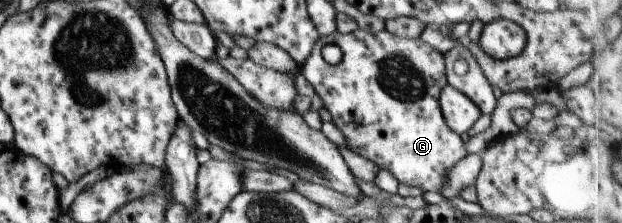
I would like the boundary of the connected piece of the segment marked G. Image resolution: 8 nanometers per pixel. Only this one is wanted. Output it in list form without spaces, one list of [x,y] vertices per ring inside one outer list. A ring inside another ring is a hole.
[[[358,28],[349,34],[336,31],[318,38],[299,72],[314,87],[322,107],[331,115],[332,123],[342,131],[346,147],[364,155],[380,170],[390,171],[395,183],[420,187],[424,192],[439,192],[450,169],[468,155],[465,143],[448,127],[440,109],[440,93],[447,84],[445,56],[420,38],[401,38],[386,30],[371,33]],[[329,44],[340,47],[342,59],[339,64],[330,65],[324,60],[321,51]]]

